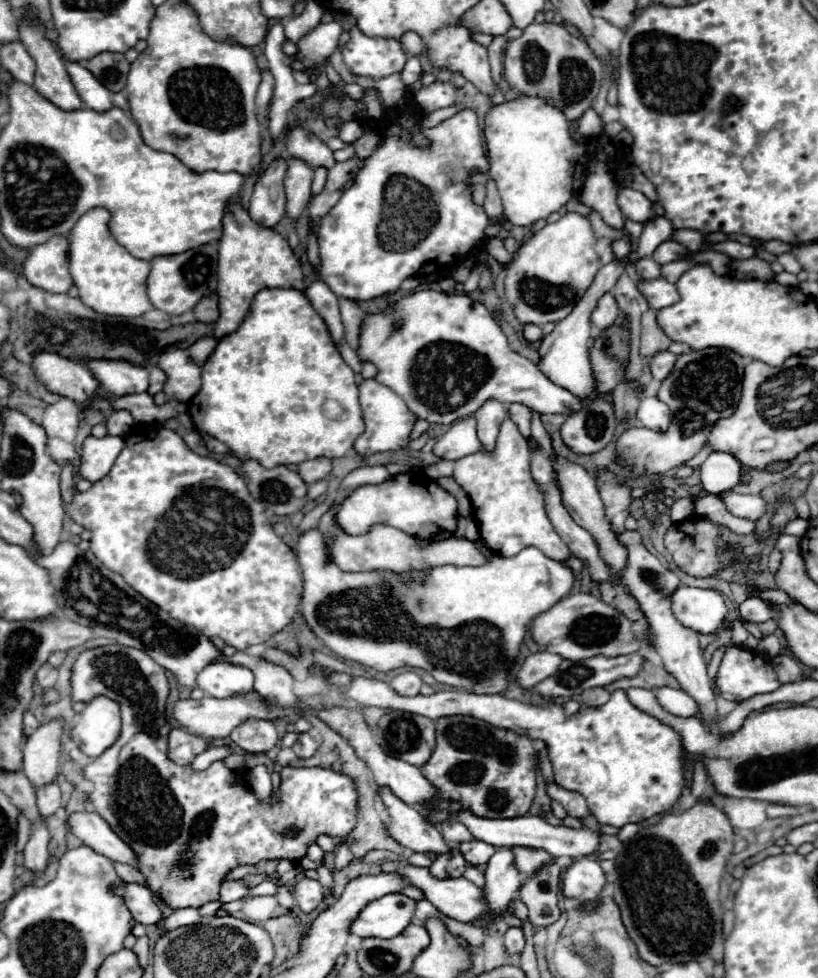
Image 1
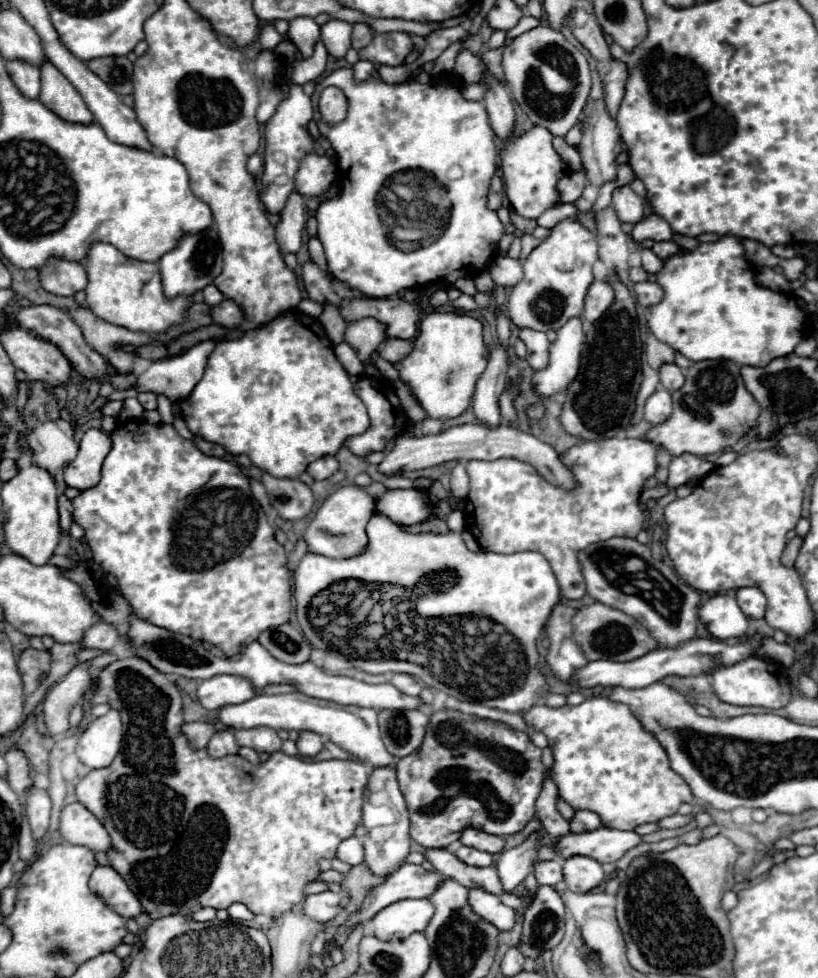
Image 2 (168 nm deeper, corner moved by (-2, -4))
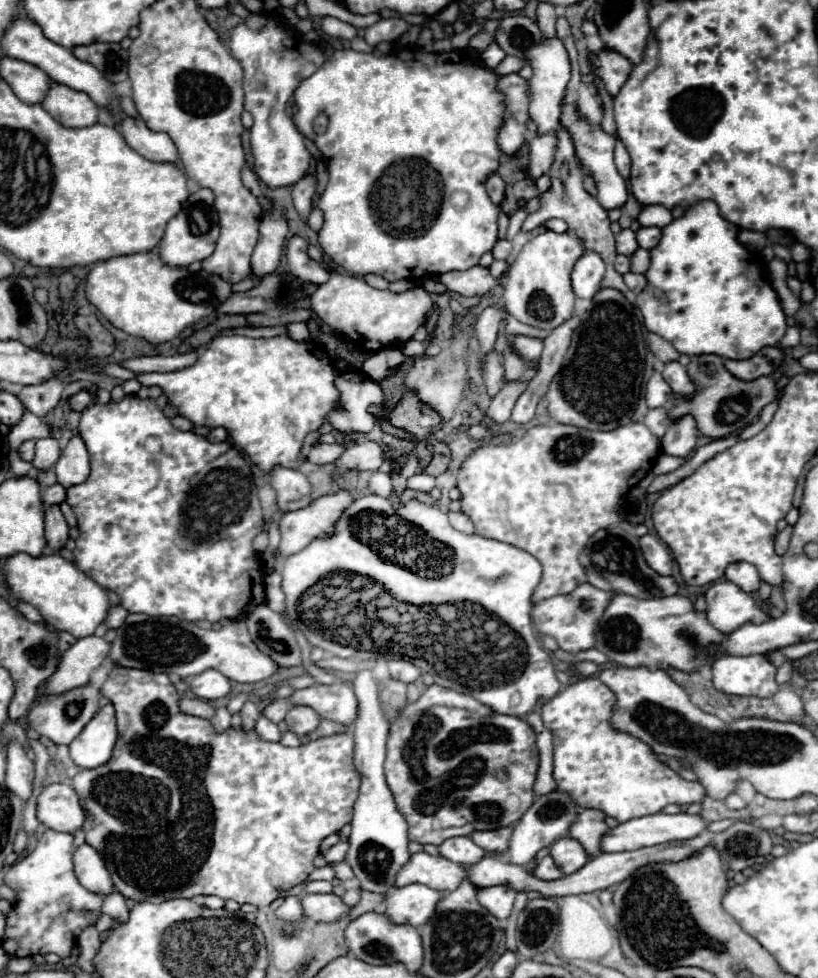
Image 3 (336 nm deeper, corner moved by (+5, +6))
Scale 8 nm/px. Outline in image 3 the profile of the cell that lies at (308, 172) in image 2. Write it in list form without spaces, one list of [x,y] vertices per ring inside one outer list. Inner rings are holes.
[[[305,174],[297,184],[293,184],[293,204],[303,220],[307,220],[313,208],[315,188],[317,188],[317,180],[313,178],[313,174]]]

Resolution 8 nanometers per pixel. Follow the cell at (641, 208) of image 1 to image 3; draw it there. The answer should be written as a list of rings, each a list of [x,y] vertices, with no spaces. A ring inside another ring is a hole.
[[[563,104],[563,114],[561,114],[561,126],[569,128],[573,142],[575,142],[575,150],[577,150],[577,158],[581,160],[581,164],[591,172],[591,176],[595,178],[597,184],[597,200],[605,210],[613,210],[613,208],[621,208],[627,202],[627,182],[625,178],[617,172],[615,162],[613,162],[613,146],[615,146],[615,138],[605,134],[601,128],[591,126],[589,122],[585,122],[583,118],[579,118],[579,112],[575,106]]]

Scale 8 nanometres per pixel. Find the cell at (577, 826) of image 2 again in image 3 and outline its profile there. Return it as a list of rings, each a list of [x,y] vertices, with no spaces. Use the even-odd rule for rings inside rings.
[[[581,810],[569,828],[569,836],[579,840],[587,854],[599,854],[599,840],[607,832],[605,816],[601,810]]]

